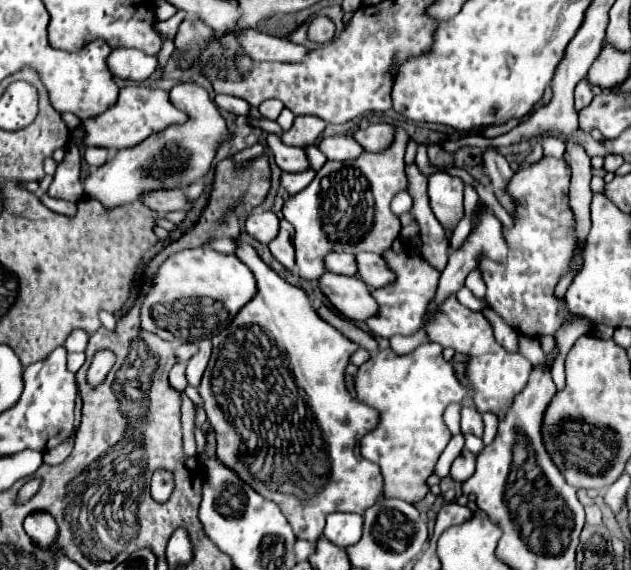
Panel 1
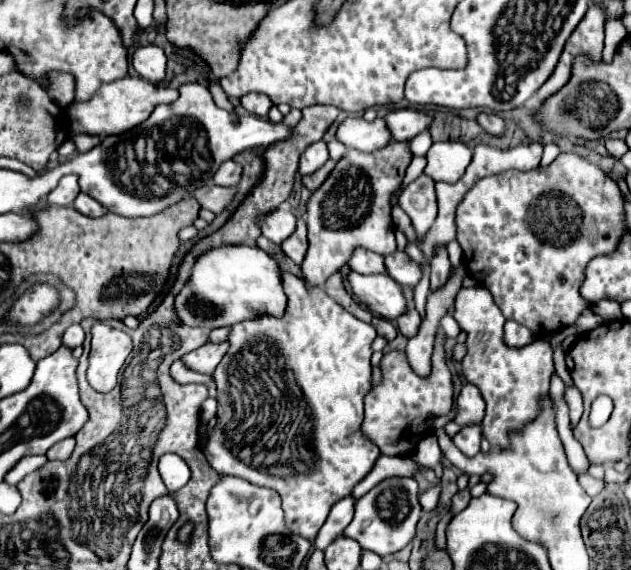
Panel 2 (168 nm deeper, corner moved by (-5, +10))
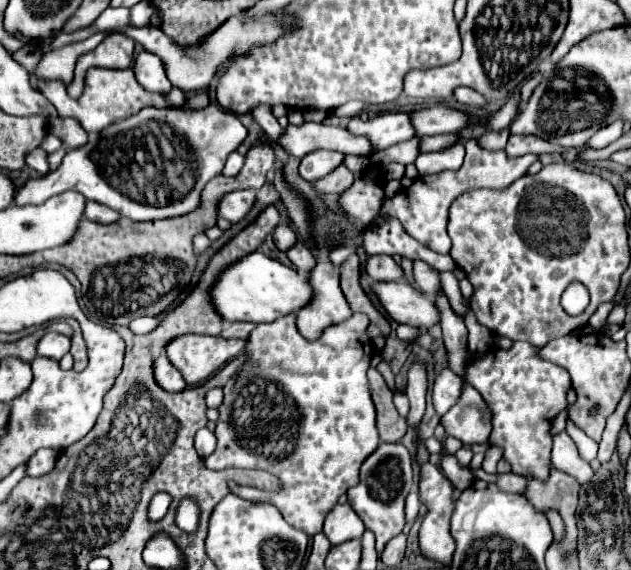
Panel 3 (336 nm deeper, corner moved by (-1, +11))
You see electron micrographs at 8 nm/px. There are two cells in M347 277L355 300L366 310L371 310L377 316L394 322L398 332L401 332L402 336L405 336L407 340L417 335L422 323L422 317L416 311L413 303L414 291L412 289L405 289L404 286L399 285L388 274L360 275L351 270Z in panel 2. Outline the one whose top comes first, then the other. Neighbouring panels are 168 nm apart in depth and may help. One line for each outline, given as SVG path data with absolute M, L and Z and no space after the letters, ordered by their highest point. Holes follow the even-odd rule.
M351 270L347 277L355 300L366 310L394 323L408 311L405 287L388 274L360 275Z
M412 289L404 290L405 298L408 302L408 311L396 319L395 322L398 332L401 332L402 336L405 336L407 340L417 335L422 323L422 317L416 311L416 307L413 303L413 292Z

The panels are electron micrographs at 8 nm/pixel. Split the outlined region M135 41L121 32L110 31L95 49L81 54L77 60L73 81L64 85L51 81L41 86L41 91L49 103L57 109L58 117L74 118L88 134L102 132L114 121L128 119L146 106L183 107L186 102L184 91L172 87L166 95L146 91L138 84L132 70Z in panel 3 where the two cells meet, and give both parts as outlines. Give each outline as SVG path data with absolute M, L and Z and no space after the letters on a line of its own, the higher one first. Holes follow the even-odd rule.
M110 31L95 49L81 54L77 60L73 81L67 85L68 95L79 99L85 89L85 77L90 68L120 70L132 67L135 41L121 32Z
M132 67L120 70L106 68L90 68L85 77L85 89L79 99L72 99L68 95L67 86L60 81L51 81L41 86L41 91L49 103L57 109L58 117L74 118L81 124L83 130L88 134L102 132L103 129L113 124L114 121L128 119L129 116L137 114L146 106L160 107L183 107L186 102L184 91L172 87L166 95L146 91L138 84Z

